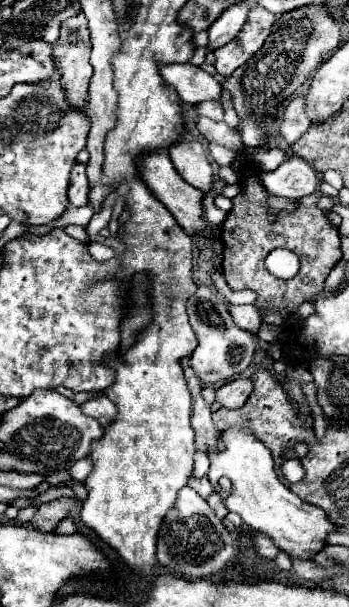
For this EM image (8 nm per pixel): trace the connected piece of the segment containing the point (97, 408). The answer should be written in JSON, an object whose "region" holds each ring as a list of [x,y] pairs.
{"region":[[[96,397],[96,399],[90,399],[90,401],[82,403],[80,409],[82,409],[86,415],[98,419],[98,423],[102,423],[104,427],[110,425],[110,423],[114,423],[114,421],[116,421],[116,415],[118,415],[116,405],[114,405],[108,397]]]}

